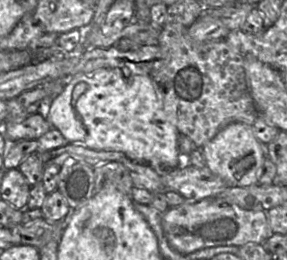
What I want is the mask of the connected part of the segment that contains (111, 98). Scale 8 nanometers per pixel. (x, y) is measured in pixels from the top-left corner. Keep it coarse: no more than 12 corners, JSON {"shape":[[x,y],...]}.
{"shape":[[76,74],[45,118],[70,144],[185,163],[150,75]]}

